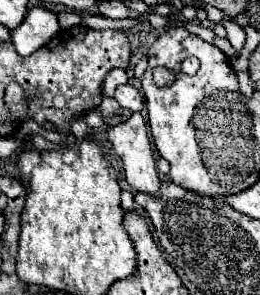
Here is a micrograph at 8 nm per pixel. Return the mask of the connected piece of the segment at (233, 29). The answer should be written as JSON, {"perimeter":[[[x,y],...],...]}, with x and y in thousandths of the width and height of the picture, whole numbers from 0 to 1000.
{"perimeter":[[[869,54],[854,61],[854,75],[846,75],[862,95],[869,95],[869,129],[885,136],[885,149],[900,156],[904,183],[896,197],[912,200],[927,186],[931,156],[938,156],[938,102],[908,81],[908,75],[892,75],[892,68],[877,68]]]}

